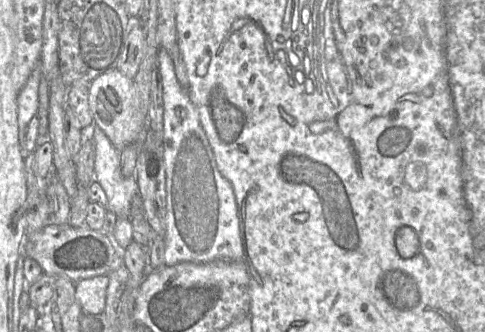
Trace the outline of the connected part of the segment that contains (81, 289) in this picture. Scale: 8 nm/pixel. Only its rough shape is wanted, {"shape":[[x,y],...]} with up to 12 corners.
{"shape":[[108,275],[76,282],[83,312],[104,312]]}

